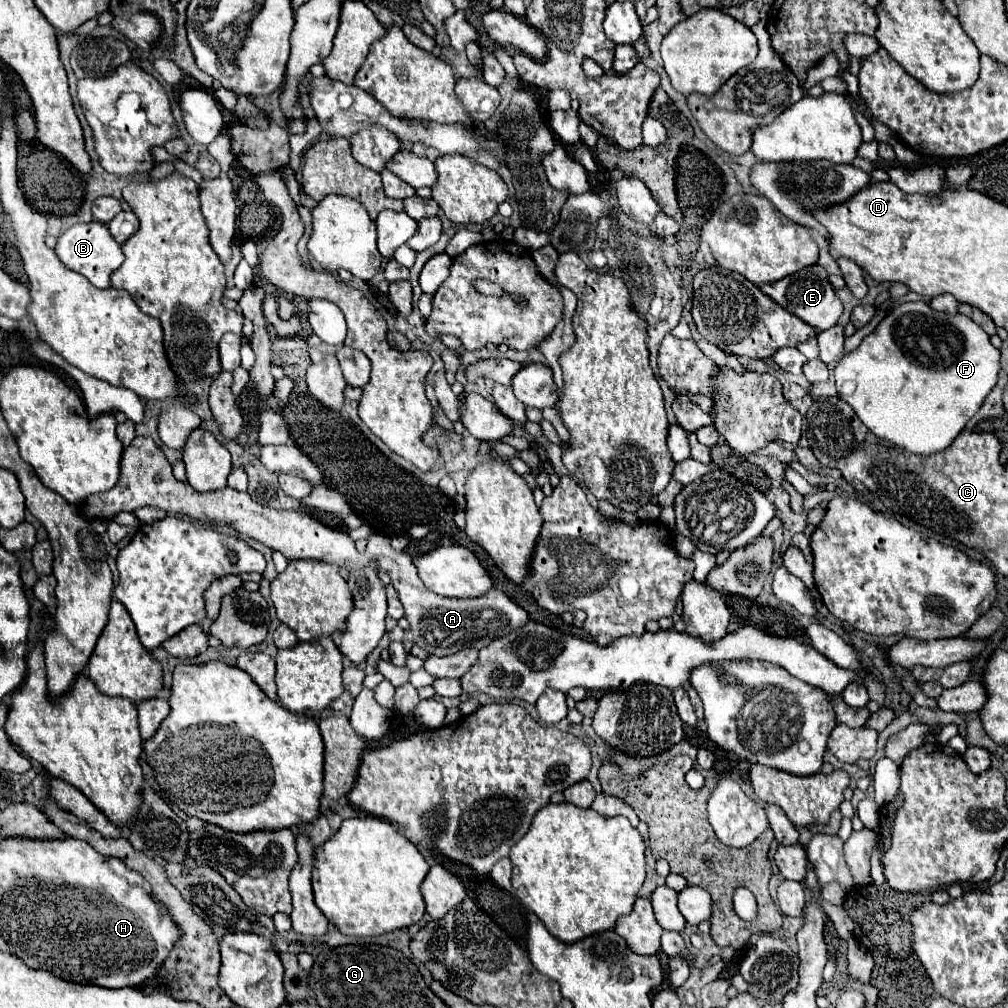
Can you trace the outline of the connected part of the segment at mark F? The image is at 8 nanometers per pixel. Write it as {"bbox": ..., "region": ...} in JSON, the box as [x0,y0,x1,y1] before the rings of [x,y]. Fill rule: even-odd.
{"bbox":[834,301,1000,455],"region":[[[912,301],[896,305],[878,327],[864,337],[856,351],[844,355],[834,369],[834,377],[838,395],[852,405],[860,421],[876,437],[914,455],[934,455],[948,449],[968,419],[982,407],[998,381],[1000,357],[1000,349],[990,343],[990,335],[968,317],[960,313],[954,317],[938,313],[924,301]]]}

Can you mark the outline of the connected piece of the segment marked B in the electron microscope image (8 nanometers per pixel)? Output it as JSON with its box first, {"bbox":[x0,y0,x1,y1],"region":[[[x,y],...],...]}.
{"bbox":[54,221,124,289],"region":[[[90,221],[90,223],[76,223],[72,225],[66,233],[58,237],[58,243],[54,247],[58,259],[72,271],[82,273],[94,287],[98,289],[108,289],[110,285],[110,275],[122,265],[124,255],[116,239],[110,235],[108,225],[100,221]]]}

